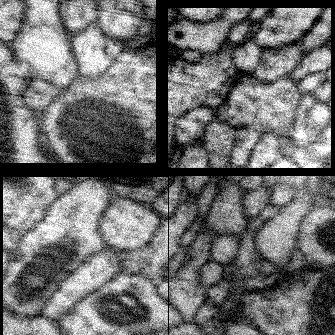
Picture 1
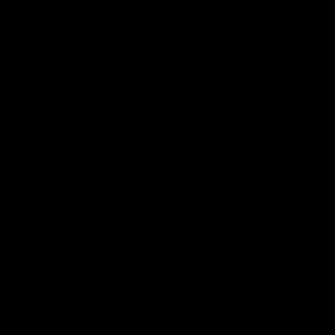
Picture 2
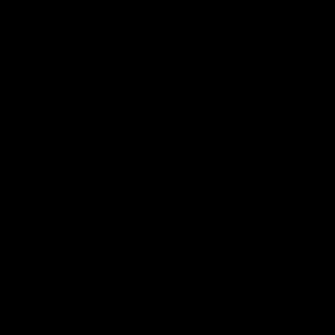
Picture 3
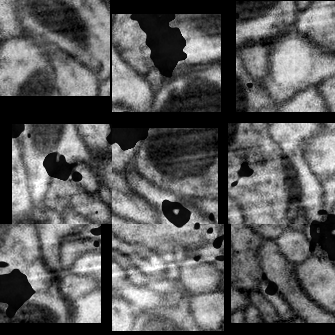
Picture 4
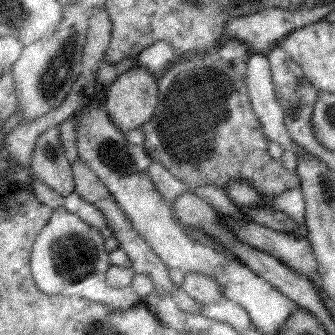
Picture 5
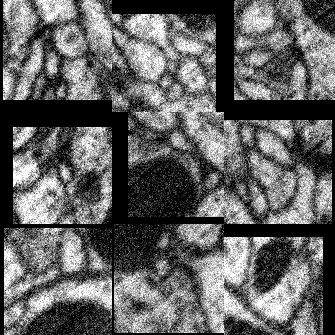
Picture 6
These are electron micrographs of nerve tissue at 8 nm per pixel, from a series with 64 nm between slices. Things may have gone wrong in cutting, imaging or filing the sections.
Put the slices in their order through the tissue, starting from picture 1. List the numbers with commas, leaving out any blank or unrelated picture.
1, 4, 6, 5

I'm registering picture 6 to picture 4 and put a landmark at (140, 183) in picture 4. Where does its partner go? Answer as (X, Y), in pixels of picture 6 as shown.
(204, 165)

